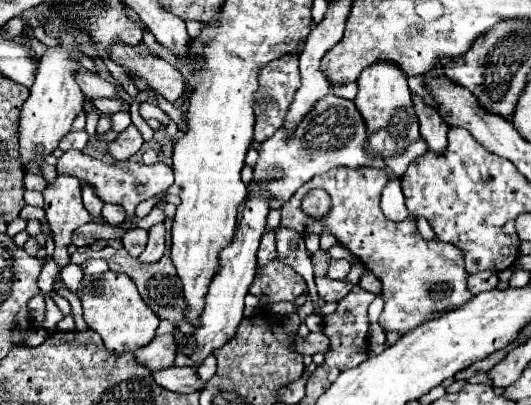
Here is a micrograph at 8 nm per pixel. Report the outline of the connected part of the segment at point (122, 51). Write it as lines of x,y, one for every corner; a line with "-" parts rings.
116,43
116,45
112,45
110,59
114,63
124,65
132,79
140,77
140,79
148,81
152,91
156,91
158,95
162,95
170,103
176,103
186,91
186,83
184,83
182,73
174,65
166,63
160,57
140,55
140,53
136,53
134,47

